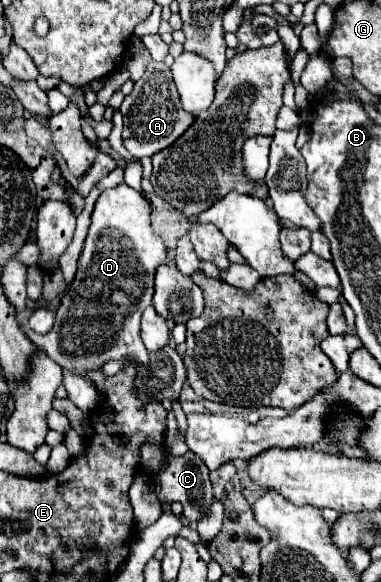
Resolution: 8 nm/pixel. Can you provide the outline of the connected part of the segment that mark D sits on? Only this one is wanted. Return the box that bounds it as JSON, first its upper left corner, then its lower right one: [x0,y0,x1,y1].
[26,183,169,375]

